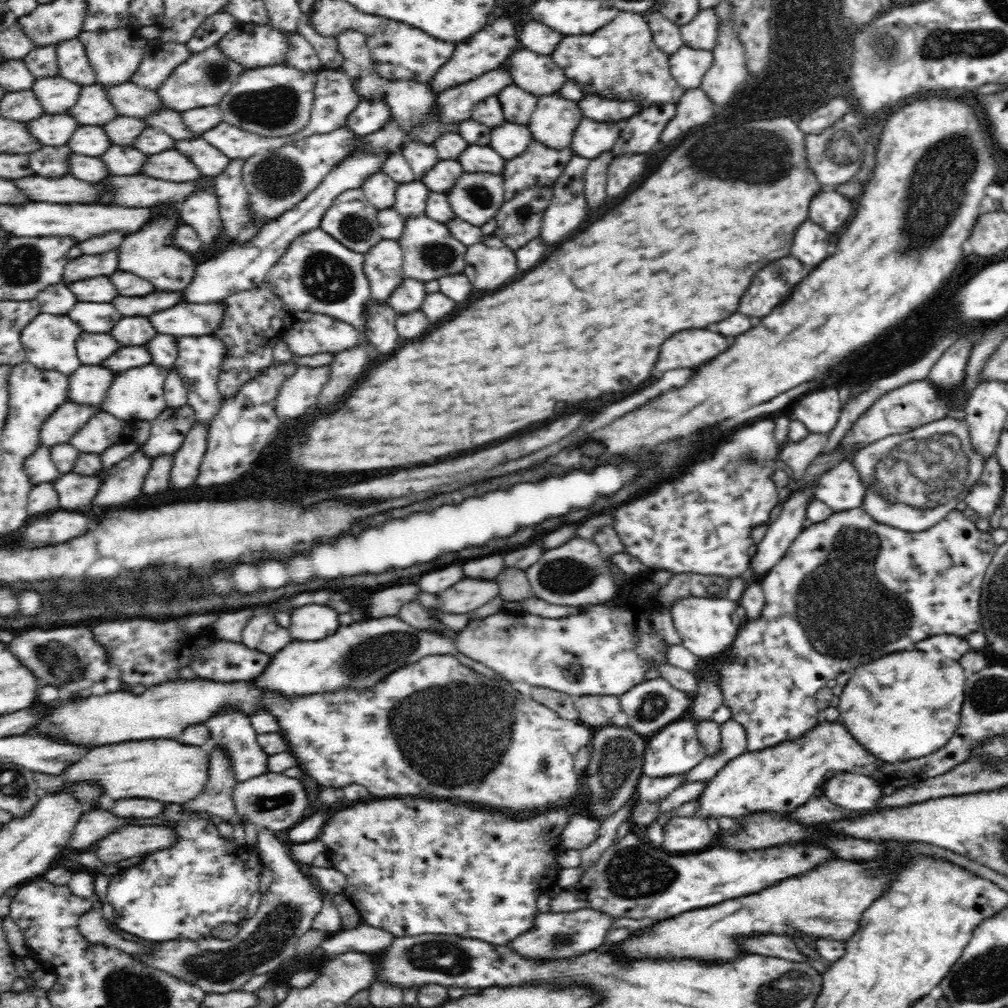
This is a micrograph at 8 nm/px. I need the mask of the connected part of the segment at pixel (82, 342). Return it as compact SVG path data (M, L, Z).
M82 331L75 347L82 365L100 365L119 348L110 334L86 334Z

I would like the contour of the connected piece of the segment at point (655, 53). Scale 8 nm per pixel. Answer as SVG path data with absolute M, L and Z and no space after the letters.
M619 12L608 26L592 34L564 36L560 46L550 54L554 64L562 68L568 80L580 84L585 95L631 100L644 107L660 103L677 104L684 94L684 87L672 76L669 54L658 49L646 17L640 14Z

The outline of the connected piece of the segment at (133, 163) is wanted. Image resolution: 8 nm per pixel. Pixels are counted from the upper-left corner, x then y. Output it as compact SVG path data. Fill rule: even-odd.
M112 143L99 157L108 168L111 177L120 177L142 175L142 167L146 164L149 155L133 146Z

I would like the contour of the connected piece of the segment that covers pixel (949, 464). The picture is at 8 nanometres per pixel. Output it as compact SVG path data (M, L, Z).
M946 417L930 424L924 424L906 434L890 434L878 442L868 444L851 458L866 486L866 494L861 508L878 524L888 525L908 532L920 532L932 528L937 522L947 517L956 509L956 504L972 490L972 479L981 474L980 466L985 462L976 462L968 458L968 450L962 450L962 444L970 444L968 421L961 418Z

